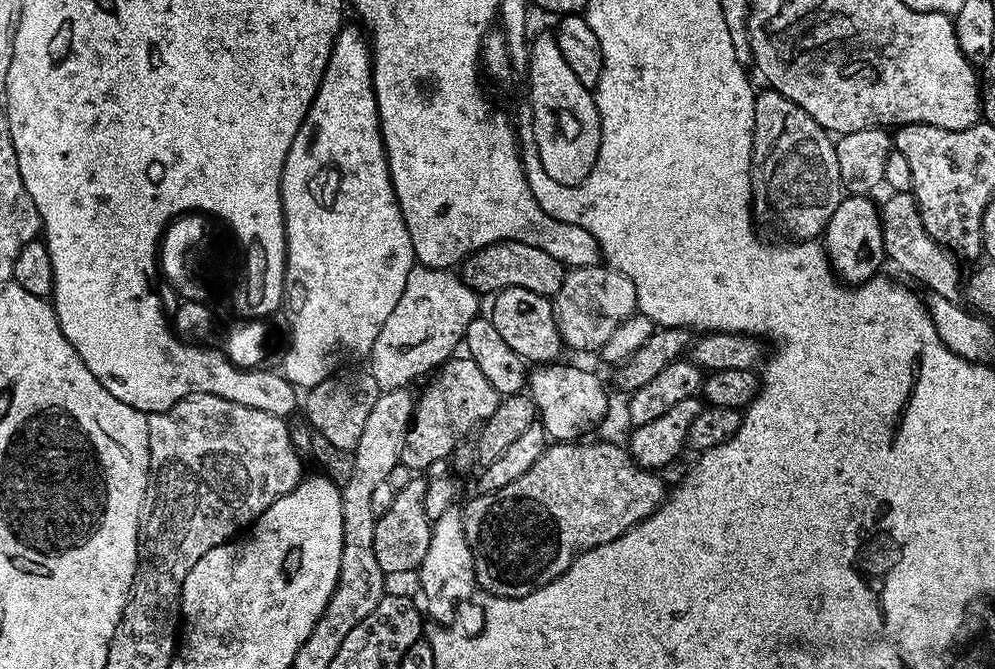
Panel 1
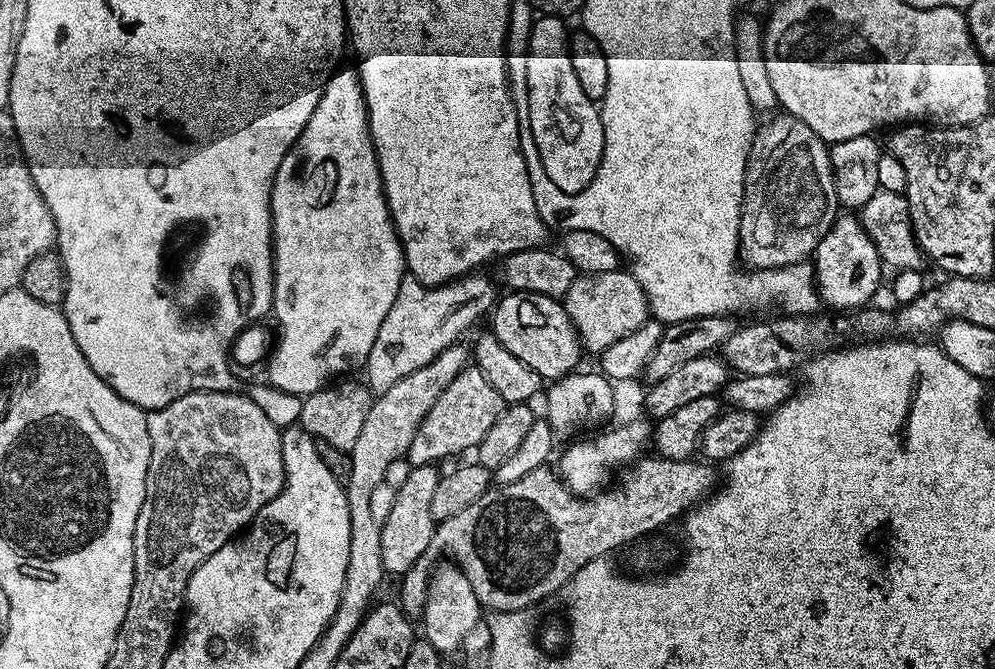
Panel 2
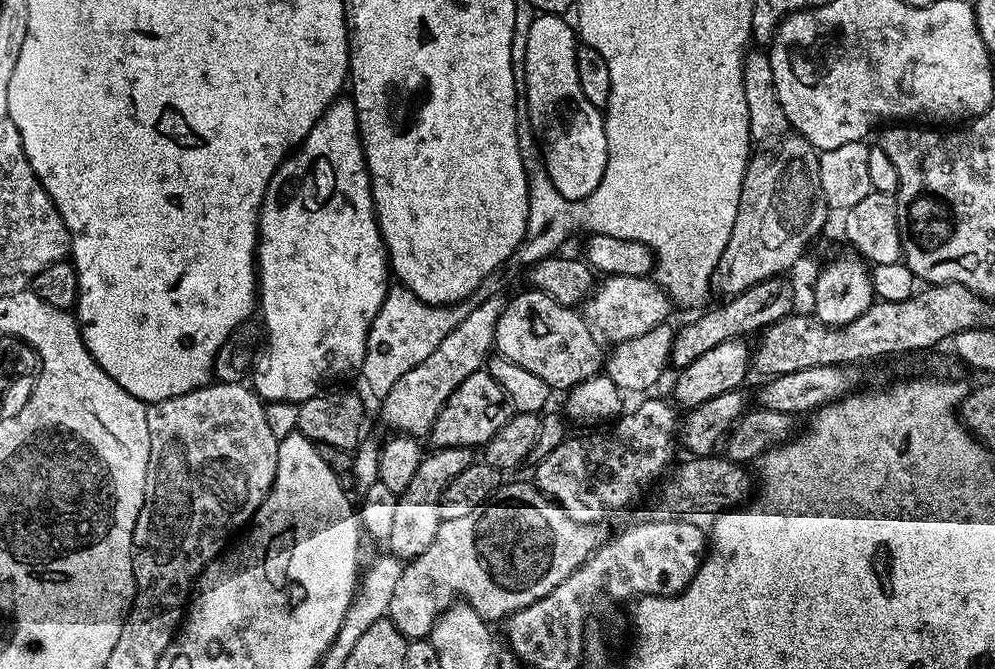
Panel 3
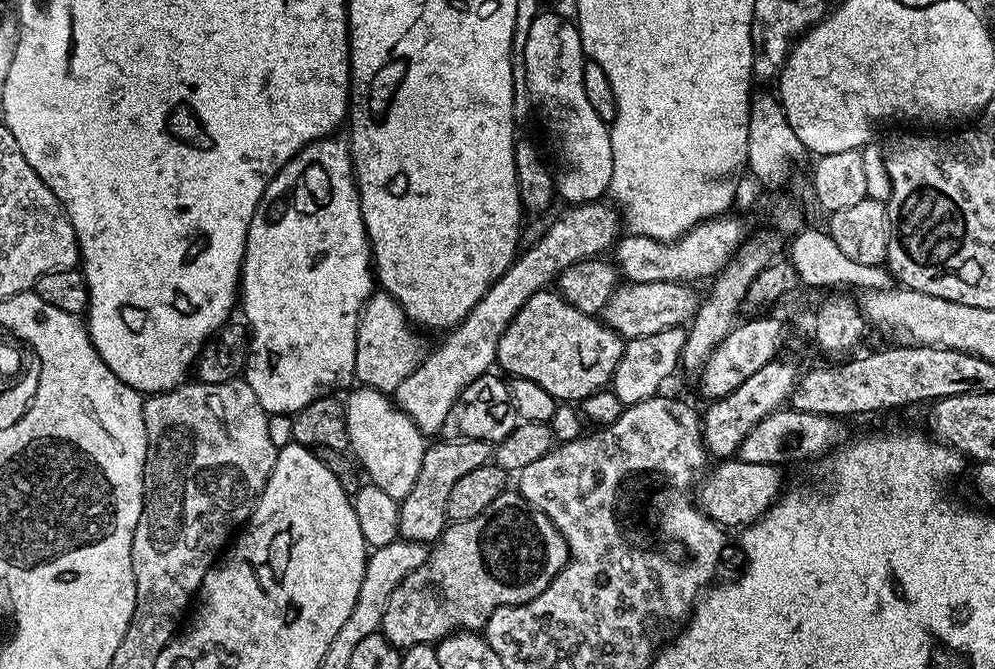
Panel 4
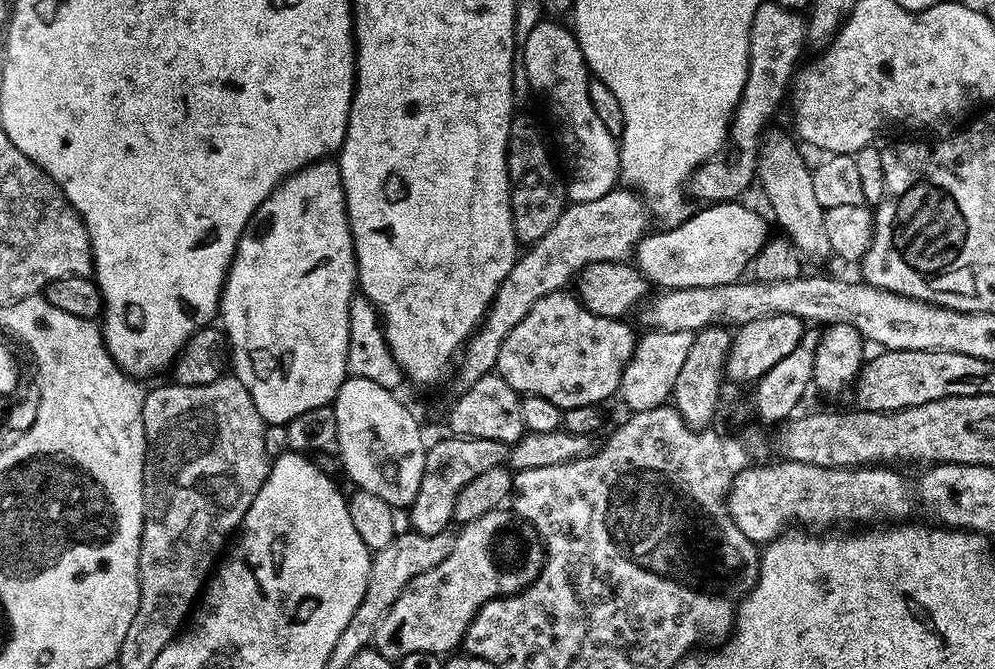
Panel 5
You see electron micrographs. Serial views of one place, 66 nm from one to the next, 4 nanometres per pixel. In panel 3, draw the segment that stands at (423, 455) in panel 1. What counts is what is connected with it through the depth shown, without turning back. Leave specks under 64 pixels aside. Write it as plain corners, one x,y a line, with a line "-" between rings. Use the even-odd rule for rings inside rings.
487,370
470,374
470,378
466,378
466,382
462,382
454,394
450,394
446,406
442,406
430,433
431,447
479,449
488,444
490,438
502,430
502,426
506,426
509,415
510,405
506,394
502,386
494,382
492,375

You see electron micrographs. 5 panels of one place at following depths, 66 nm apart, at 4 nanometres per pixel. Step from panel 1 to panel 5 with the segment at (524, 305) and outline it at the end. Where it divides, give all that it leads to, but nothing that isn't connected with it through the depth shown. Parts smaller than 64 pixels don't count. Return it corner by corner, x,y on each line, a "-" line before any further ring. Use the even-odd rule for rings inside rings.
571,291
546,294
546,298
538,298
538,302
530,306
530,314
526,314
526,318
522,318
522,322
518,322
510,334
506,334
502,350
498,350
495,375
506,381
521,397
546,398
546,402
554,402
554,406
561,410
603,405
603,400
619,393
626,362
630,362
636,349
637,333
632,333
631,326
624,323
628,322
590,314
590,310
586,310
586,306
582,306

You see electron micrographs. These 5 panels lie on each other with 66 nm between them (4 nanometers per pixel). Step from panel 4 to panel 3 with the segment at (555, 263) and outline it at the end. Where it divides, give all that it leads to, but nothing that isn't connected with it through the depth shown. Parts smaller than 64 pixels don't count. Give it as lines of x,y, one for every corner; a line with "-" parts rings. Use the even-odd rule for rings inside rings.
492,296
488,300
480,300
472,304
470,314
438,342
438,347
423,362
418,362
414,370
406,370
394,386
390,386
390,394
380,401
380,416
384,424
396,434
413,438
427,437
431,433
434,422
446,406
450,394
470,378
470,374
481,371
489,356
493,355
496,343
496,323
502,314
505,301
500,296

